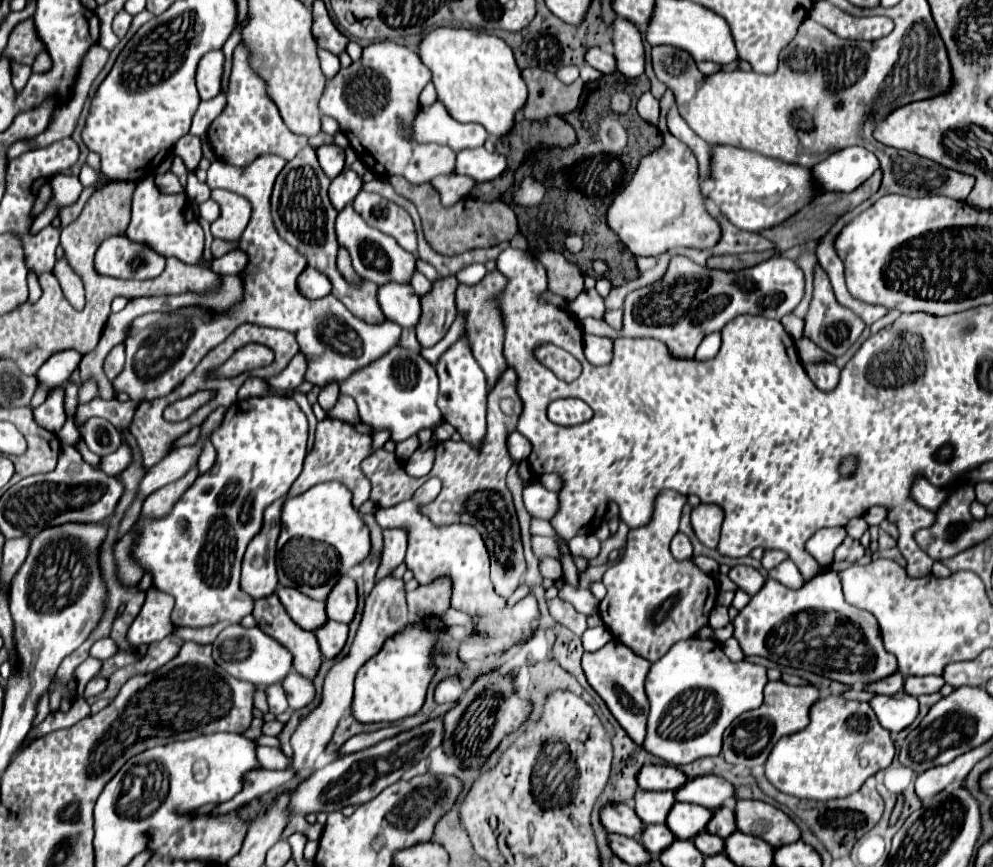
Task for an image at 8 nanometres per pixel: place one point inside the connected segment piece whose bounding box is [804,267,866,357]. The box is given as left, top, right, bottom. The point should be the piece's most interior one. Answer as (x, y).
(834, 328)

